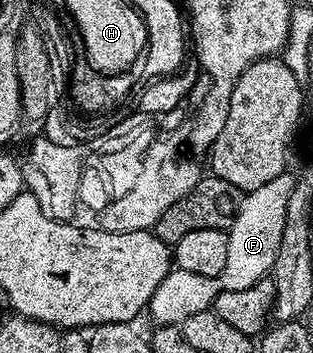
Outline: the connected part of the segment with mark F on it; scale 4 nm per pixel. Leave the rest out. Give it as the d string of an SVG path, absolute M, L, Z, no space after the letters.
M286 171L278 175L278 179L270 179L270 183L247 194L240 205L241 213L236 213L231 218L230 228L227 230L226 267L222 267L222 275L207 277L175 267L169 269L166 279L158 283L158 291L154 291L150 299L147 316L152 316L157 326L180 326L186 319L190 319L190 315L198 315L211 309L214 299L218 299L222 291L243 291L244 288L254 287L254 283L269 276L274 267L274 258L278 255L278 243L282 243L286 205L290 200L290 191L294 191L295 182L295 176Z

